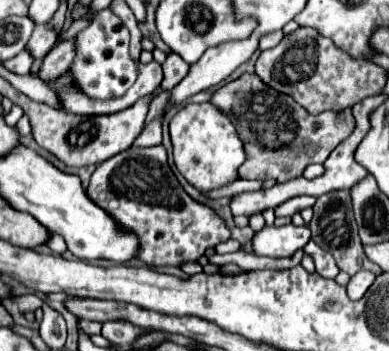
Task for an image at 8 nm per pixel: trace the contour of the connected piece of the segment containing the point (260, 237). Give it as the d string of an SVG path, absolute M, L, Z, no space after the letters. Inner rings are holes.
M264 226L262 232L256 232L252 238L254 252L258 256L292 256L296 250L304 248L310 242L308 226Z

